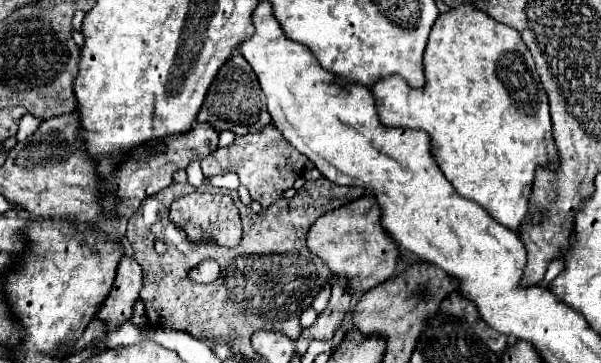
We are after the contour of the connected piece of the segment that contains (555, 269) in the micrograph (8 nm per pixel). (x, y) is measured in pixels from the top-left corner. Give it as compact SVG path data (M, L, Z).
M560 259L553 260L547 269L543 280L539 283L542 287L547 287L564 270L564 262Z

